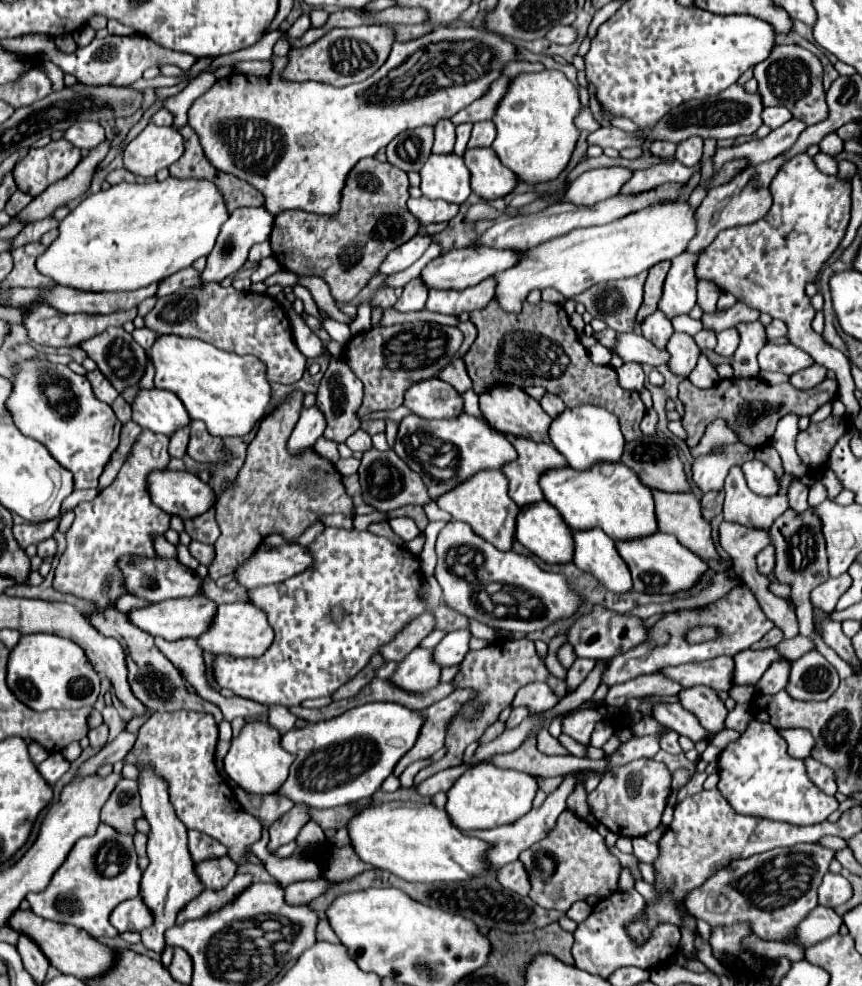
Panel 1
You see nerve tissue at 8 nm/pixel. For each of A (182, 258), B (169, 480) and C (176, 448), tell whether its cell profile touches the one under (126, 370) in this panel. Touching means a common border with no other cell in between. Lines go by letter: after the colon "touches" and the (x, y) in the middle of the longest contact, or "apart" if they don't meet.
A: apart
B: apart
C: apart

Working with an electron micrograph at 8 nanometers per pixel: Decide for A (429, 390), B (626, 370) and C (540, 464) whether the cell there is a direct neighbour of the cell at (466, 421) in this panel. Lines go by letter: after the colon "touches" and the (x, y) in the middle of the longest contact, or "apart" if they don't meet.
A: touches (435, 419)
B: apart
C: touches (514, 448)

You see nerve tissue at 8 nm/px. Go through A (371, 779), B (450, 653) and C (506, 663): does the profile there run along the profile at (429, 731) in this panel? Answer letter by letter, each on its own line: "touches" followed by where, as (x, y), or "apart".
A: touches (414, 741)
B: apart
C: touches (457, 710)

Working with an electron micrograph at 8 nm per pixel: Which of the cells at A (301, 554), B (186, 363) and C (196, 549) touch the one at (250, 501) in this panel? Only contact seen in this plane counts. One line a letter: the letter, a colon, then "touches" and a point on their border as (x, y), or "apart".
A: touches (249, 558)
B: touches (265, 414)
C: touches (214, 555)

